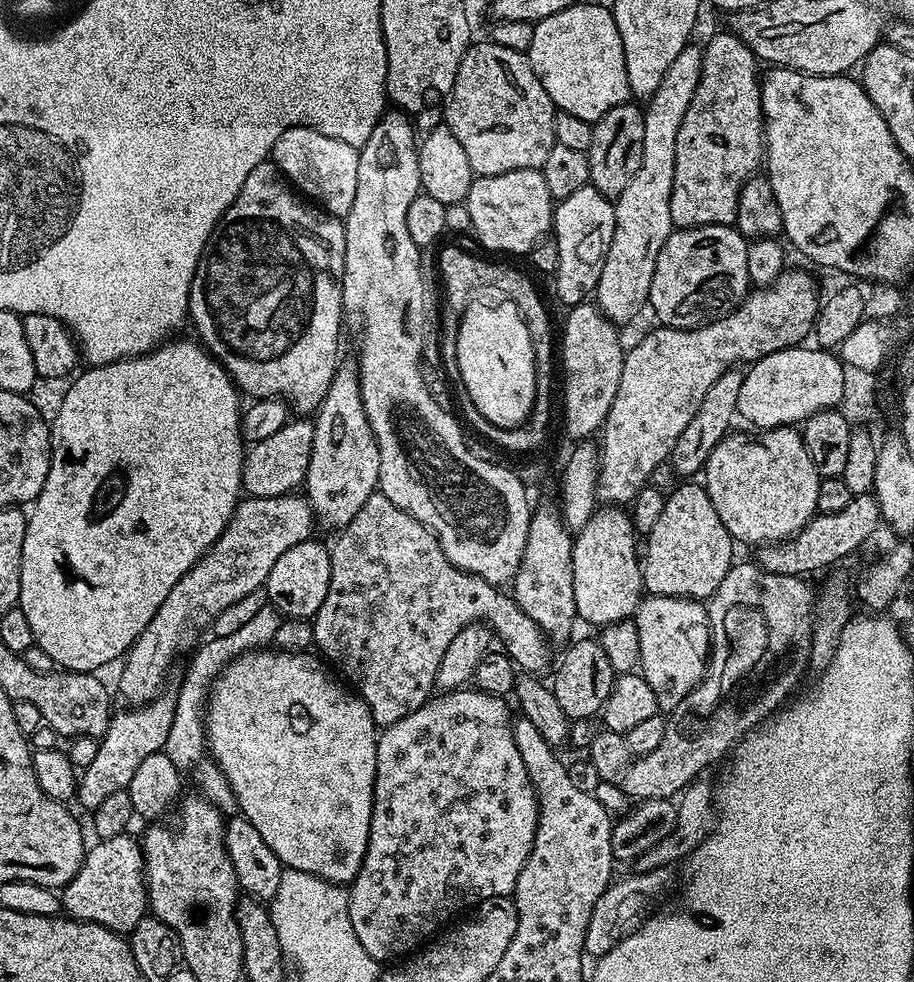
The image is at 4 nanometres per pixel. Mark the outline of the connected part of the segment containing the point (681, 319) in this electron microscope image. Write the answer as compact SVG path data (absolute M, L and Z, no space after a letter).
M711 224L697 228L676 228L666 238L658 254L658 266L654 266L654 278L650 282L647 307L666 328L687 330L731 312L742 303L750 291L748 278L749 241L731 224Z

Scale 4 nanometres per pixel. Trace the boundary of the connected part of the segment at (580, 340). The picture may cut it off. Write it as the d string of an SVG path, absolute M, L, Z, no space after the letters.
M595 303L573 304L567 309L568 321L564 324L564 345L558 348L558 356L564 359L564 428L580 442L593 432L599 433L604 426L614 394L618 394L618 382L622 378L625 345L620 345L621 329L605 316L604 311Z

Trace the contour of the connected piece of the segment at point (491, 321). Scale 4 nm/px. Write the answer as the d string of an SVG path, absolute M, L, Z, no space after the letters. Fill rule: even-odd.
M512 303L496 305L476 305L459 313L454 328L457 340L458 370L464 383L465 397L468 398L475 415L486 418L498 428L516 428L523 425L535 405L536 370L534 346L530 333L520 317L520 312Z

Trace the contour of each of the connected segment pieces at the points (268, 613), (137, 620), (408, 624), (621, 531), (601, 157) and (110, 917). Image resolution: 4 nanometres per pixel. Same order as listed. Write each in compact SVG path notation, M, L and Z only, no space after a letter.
M271 606L263 607L258 609L237 632L228 632L225 636L218 637L217 640L206 641L207 639L205 639L191 653L190 659L192 659L192 662L188 666L188 673L184 676L180 692L175 693L174 722L170 724L170 734L166 738L162 749L170 758L170 762L174 762L176 768L183 770L185 773L192 772L192 780L196 783L195 791L206 797L219 812L225 814L232 814L237 811L236 795L232 793L232 788L226 782L220 765L215 760L206 758L206 733L204 731L206 701L216 677L220 675L220 669L244 652L255 652L272 644L272 639L278 630L282 617L275 608Z
M169 338L160 347L153 348L151 352L143 352L140 356L127 356L124 360L89 367L89 372L81 371L71 381L73 384L65 390L56 417L51 417L50 420L50 474L46 474L46 482L27 513L26 542L22 542L22 582L18 607L30 622L35 647L46 650L53 665L70 672L95 673L100 670L96 668L106 667L111 660L119 661L127 653L142 634L142 630L146 630L150 618L158 614L158 606L166 602L166 594L174 590L174 582L178 582L182 574L189 572L212 549L227 526L232 511L242 499L246 441L240 435L241 393L225 368L210 355L199 339L176 339L180 338Z
M378 490L372 493L370 498L366 498L366 503L362 505L362 510L358 510L358 514L354 514L354 518L350 518L350 522L344 528L339 529L336 545L331 545L332 553L332 569L330 570L330 590L326 590L326 602L322 602L322 606L317 610L314 619L311 621L312 639L315 647L318 649L319 655L323 657L329 665L337 664L344 671L343 679L351 684L357 696L360 696L368 703L370 714L374 718L377 726L387 726L398 722L398 718L406 718L406 714L410 714L414 710L421 708L423 704L427 704L430 699L430 693L433 691L436 683L436 671L438 670L438 662L442 662L442 654L446 654L446 646L450 646L454 634L458 634L458 630L462 630L466 626L483 622L492 629L493 633L502 643L503 651L512 657L516 666L526 674L544 674L544 671L551 669L554 664L554 656L552 660L553 645L550 643L544 631L540 629L538 624L530 618L530 614L526 614L526 610L522 610L518 606L515 595L509 594L507 591L501 590L499 587L487 584L482 578L478 578L474 574L464 572L460 568L454 567L450 562L450 558L446 558L446 554L442 550L442 546L438 542L438 538L427 528L422 522L418 522L418 518L414 518L406 510L402 510L398 506L394 506L394 502L390 502L390 498L386 498Z
M620 506L597 507L590 522L575 533L572 541L574 602L576 615L581 621L603 626L635 616L644 592L636 539L638 533L632 524L632 517Z
M635 103L614 106L614 110L606 110L604 117L592 124L592 141L587 151L590 162L588 179L592 187L609 198L620 196L622 190L630 186L630 178L634 178L642 162L644 108Z
M132 834L115 836L109 840L100 840L96 845L89 847L84 854L84 861L74 874L70 883L64 885L62 889L64 895L64 908L69 917L73 920L87 922L90 924L101 924L102 927L110 929L112 932L130 934L134 926L149 911L148 906L148 882L144 878L144 850L139 839L136 840Z

